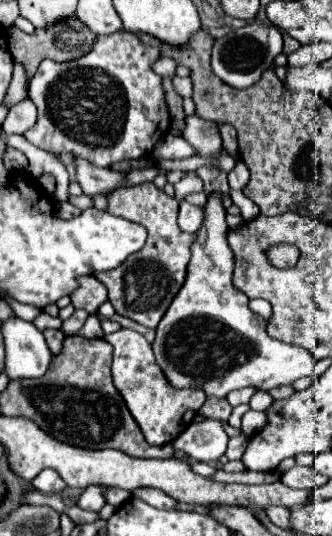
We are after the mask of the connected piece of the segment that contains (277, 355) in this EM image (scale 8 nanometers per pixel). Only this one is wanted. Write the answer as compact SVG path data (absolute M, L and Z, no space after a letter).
M211 192L205 204L203 226L191 244L187 278L169 310L157 326L153 352L167 380L177 388L203 388L207 396L225 398L231 390L255 386L271 390L313 374L313 354L307 348L269 338L265 320L249 310L249 298L233 282L235 256L227 244L229 226L225 222L221 192Z

